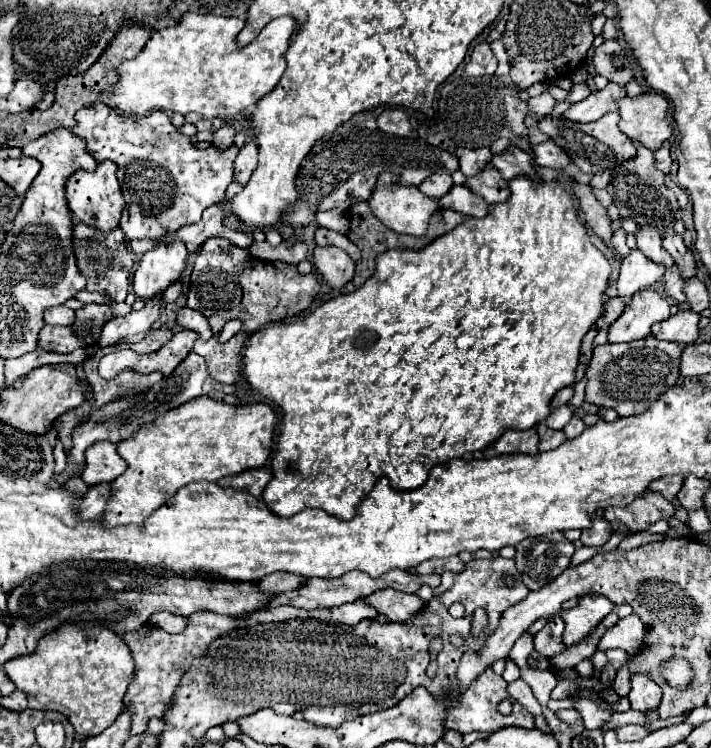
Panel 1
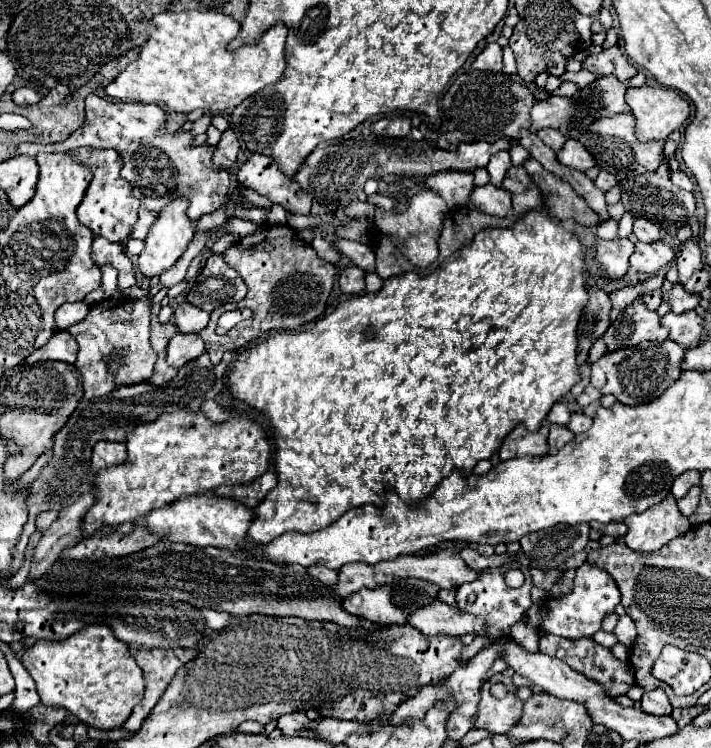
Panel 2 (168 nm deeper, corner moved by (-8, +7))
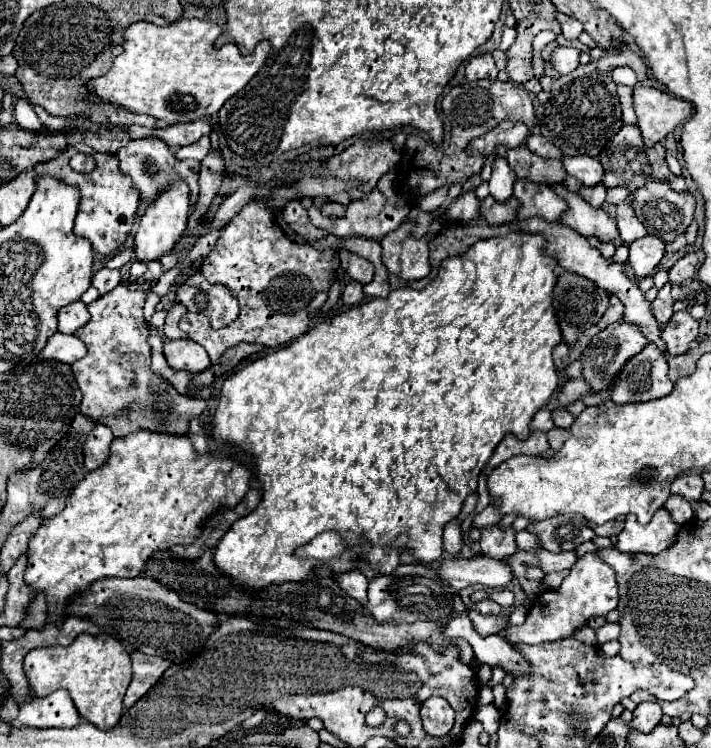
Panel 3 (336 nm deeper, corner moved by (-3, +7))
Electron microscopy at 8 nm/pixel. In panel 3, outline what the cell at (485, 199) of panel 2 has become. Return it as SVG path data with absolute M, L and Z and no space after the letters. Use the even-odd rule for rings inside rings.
M487 197L481 201L481 215L487 219L489 225L501 225L511 223L517 217L517 199L509 199L505 203L497 203L493 197Z

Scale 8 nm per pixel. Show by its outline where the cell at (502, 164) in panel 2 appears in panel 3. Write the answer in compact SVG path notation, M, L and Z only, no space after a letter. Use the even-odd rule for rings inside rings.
M497 157L493 161L493 175L489 179L489 191L491 197L499 203L507 201L513 195L513 183L517 181L517 175L513 175L511 167L505 163L505 159Z

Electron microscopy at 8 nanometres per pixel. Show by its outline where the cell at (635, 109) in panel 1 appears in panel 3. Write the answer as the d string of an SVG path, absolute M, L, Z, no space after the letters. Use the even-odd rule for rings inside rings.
M643 85L635 87L635 113L639 119L639 129L643 133L645 147L653 147L663 141L681 121L691 115L691 103L673 97L665 91Z

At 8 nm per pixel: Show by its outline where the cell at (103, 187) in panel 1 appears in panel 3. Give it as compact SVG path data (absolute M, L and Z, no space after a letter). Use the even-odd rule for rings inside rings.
M79 143L79 145L73 145L69 151L65 151L65 155L59 155L59 159L51 159L51 161L39 163L35 167L37 177L39 175L51 175L51 177L59 179L61 183L65 183L65 179L69 179L69 175L71 175L71 181L77 183L75 187L79 189L79 195L81 195L79 213L77 213L77 219L75 219L73 233L77 237L89 239L91 245L93 245L93 251L97 251L103 257L109 257L115 251L119 251L119 247L123 247L123 243L125 243L125 239L127 239L127 235L133 227L133 219L135 219L135 213L137 213L137 201L139 201L137 188L132 179L129 179L129 175L123 175L119 171L119 160L114 156L115 154L97 153L93 147L89 147L85 143ZM75 153L91 155L95 159L97 167L91 173L75 173L69 167L69 159ZM113 167L115 167L115 171L113 171ZM123 205L127 205L129 209L119 209ZM83 215L85 215L85 219L83 219Z

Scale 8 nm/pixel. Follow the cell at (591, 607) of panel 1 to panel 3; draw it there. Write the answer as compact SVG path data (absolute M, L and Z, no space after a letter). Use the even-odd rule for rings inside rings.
M587 553L571 567L569 575L565 577L559 589L545 591L537 596L537 599L533 601L531 613L527 615L527 621L519 627L509 627L507 639L513 645L517 643L537 645L545 641L565 639L565 637L571 637L575 629L583 627L589 617L607 615L609 611L617 609L617 603L619 603L619 595L617 595L615 571L605 561L601 561L597 553ZM537 607L539 607L539 613L537 613ZM537 627L541 629L543 637L537 637Z

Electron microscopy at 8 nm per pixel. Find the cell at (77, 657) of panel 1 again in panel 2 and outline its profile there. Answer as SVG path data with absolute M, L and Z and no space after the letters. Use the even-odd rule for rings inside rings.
M86 625L64 641L36 641L22 655L22 665L36 681L40 701L50 707L64 707L80 723L96 729L114 729L120 727L128 717L134 705L144 695L144 671L134 663L134 657L128 651L128 645L120 641L114 631L106 625Z

